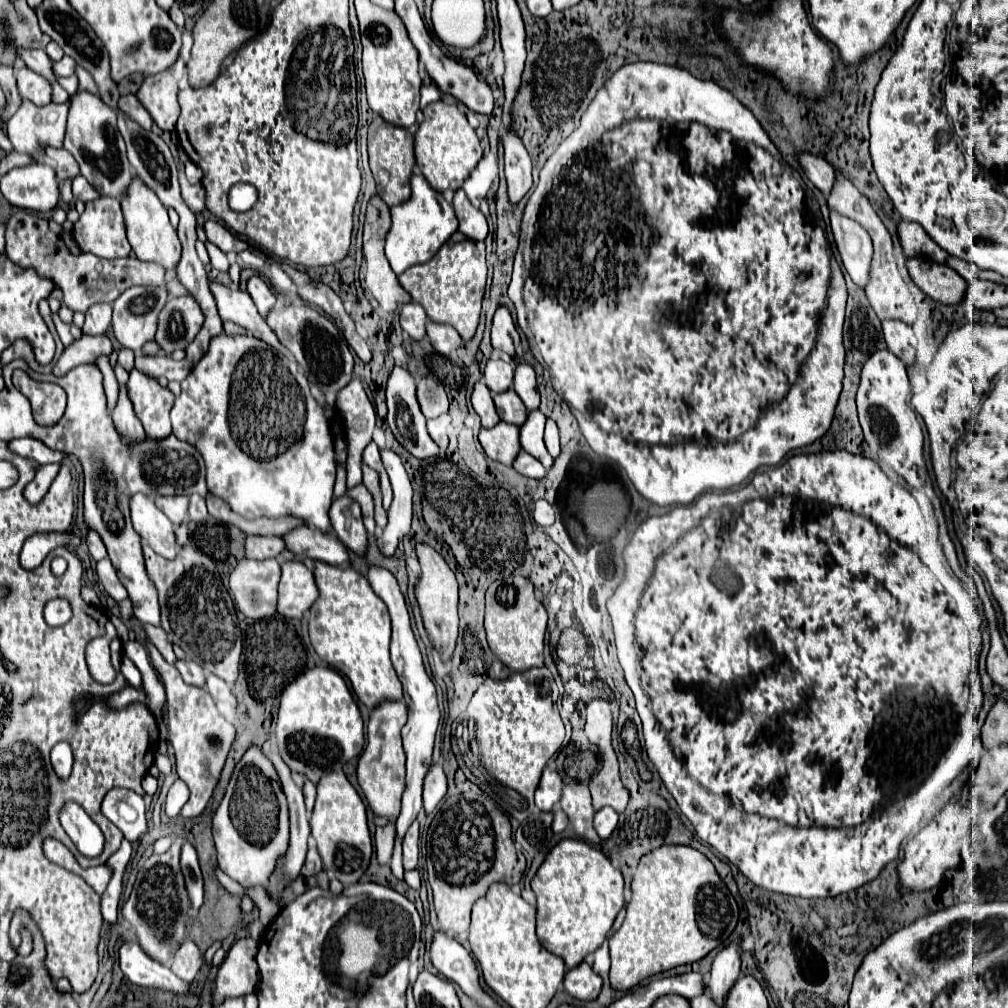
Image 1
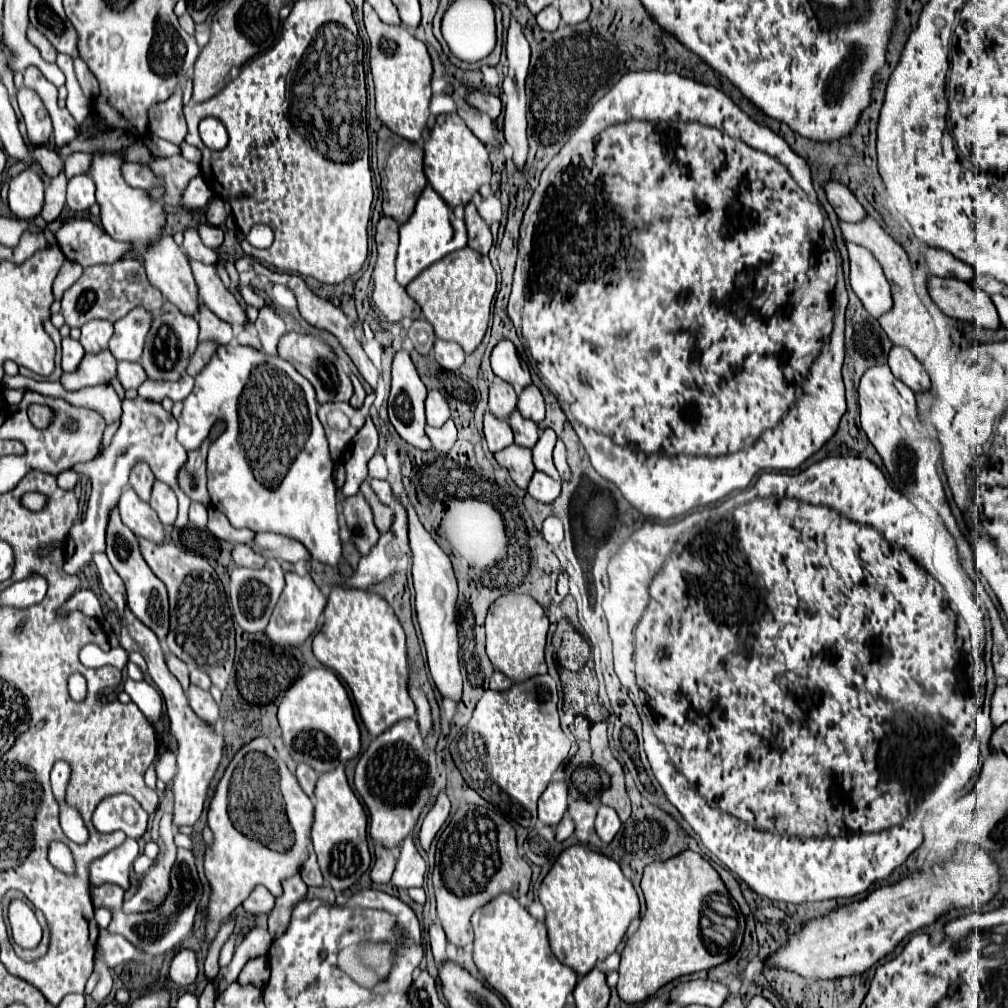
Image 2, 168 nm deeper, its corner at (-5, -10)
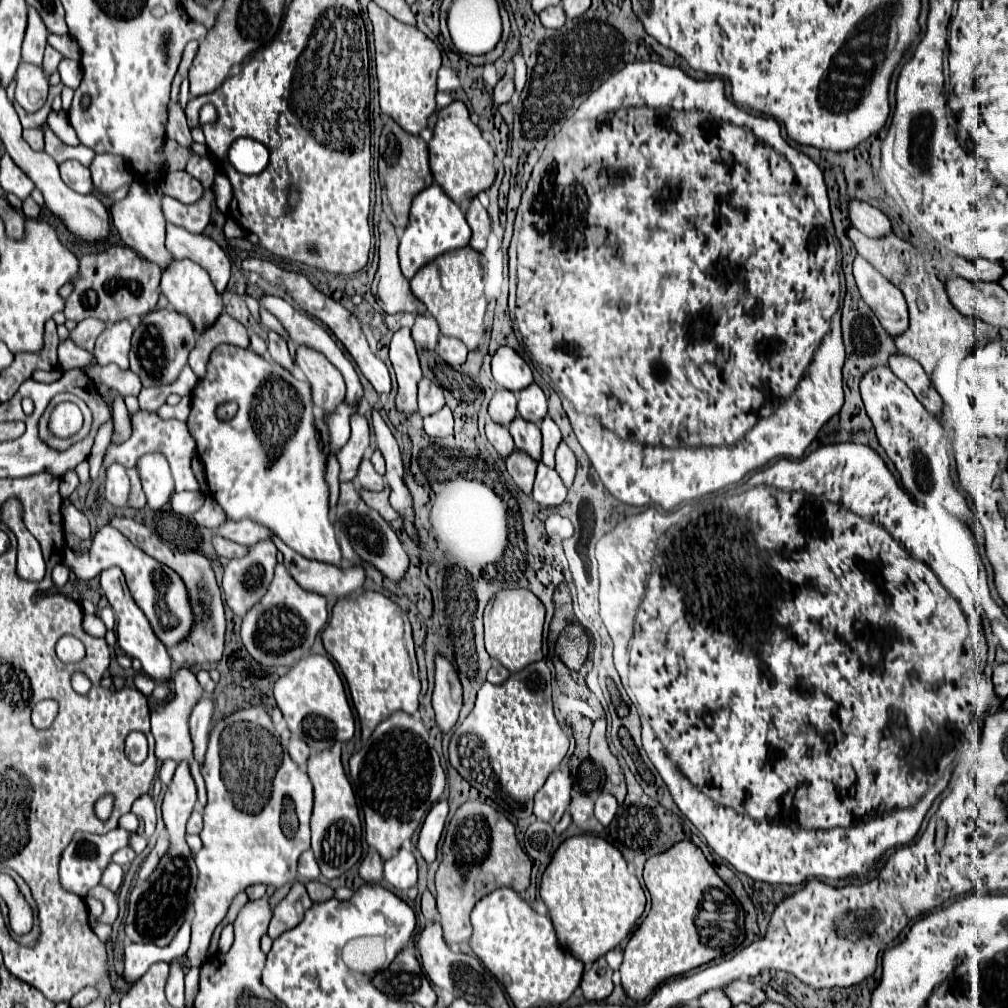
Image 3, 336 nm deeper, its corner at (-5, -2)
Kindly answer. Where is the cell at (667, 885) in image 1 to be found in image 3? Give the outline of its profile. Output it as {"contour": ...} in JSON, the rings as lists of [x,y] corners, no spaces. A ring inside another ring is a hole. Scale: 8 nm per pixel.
{"contour":[[[680,841],[668,851],[650,857],[644,867],[644,883],[652,895],[652,909],[630,937],[620,965],[622,987],[634,1001],[644,1001],[662,981],[724,955],[722,949],[700,943],[694,919],[700,913],[700,901],[708,889],[720,889],[730,895],[728,885],[716,875],[704,853],[692,841]]]}

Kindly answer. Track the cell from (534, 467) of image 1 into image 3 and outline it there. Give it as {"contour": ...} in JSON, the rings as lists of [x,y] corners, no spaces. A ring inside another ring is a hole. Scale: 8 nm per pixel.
{"contour":[[[538,463],[532,497],[536,503],[540,503],[544,507],[556,507],[566,499],[566,487],[564,487],[560,475],[554,469],[546,467],[544,463]]]}

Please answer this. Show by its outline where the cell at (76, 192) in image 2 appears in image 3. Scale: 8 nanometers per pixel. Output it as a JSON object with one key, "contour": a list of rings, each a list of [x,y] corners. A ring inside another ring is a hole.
{"contour":[[[64,161],[60,163],[60,177],[62,181],[78,191],[78,193],[90,193],[92,191],[92,179],[90,179],[90,169],[84,167],[80,161]]]}

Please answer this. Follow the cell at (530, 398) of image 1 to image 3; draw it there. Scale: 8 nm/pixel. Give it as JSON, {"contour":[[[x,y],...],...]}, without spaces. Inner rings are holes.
{"contour":[[[532,383],[530,387],[526,387],[522,393],[520,393],[520,399],[518,399],[518,415],[526,421],[534,421],[534,423],[540,423],[544,417],[546,417],[546,397],[542,393],[542,389]]]}

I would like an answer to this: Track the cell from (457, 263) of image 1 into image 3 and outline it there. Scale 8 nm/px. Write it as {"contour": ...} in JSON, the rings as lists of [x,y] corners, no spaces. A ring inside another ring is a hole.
{"contour":[[[462,247],[436,257],[424,265],[410,281],[412,293],[426,305],[428,313],[438,321],[440,333],[464,341],[474,351],[484,337],[484,313],[486,313],[486,257],[472,247]]]}

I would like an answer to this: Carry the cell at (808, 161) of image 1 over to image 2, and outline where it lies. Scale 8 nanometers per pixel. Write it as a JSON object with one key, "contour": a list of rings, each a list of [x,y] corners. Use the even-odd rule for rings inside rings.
{"contour":[[[828,181],[828,183],[824,183],[824,193],[826,193],[828,203],[834,207],[836,215],[842,221],[856,223],[856,221],[860,221],[866,215],[864,207],[856,201],[856,197],[852,195],[852,191],[844,183],[840,183],[840,181]]]}

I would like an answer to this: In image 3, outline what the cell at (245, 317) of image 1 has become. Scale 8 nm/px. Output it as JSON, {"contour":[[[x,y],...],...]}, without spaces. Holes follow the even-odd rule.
{"contour":[[[168,223],[166,247],[174,259],[190,259],[208,271],[218,293],[224,293],[230,279],[230,261],[220,245],[204,233],[190,233],[184,227]]]}

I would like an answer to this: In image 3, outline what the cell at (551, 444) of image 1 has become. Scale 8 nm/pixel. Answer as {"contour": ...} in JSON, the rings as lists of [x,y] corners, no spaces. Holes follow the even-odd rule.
{"contour":[[[560,443],[558,451],[556,451],[556,471],[562,477],[564,485],[570,487],[572,481],[574,481],[574,473],[576,473],[576,457],[568,449],[566,443]]]}

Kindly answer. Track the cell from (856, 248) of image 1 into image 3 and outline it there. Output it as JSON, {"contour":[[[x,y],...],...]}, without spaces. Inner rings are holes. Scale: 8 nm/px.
{"contour":[[[860,255],[854,259],[854,277],[862,299],[874,311],[890,337],[898,337],[908,327],[908,307],[904,295],[888,279],[884,279]]]}

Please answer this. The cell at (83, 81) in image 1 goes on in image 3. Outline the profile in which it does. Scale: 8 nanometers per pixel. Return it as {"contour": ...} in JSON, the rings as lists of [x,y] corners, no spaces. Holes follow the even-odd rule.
{"contour":[[[20,63],[16,71],[16,101],[26,111],[38,111],[46,103],[48,81],[40,67]]]}

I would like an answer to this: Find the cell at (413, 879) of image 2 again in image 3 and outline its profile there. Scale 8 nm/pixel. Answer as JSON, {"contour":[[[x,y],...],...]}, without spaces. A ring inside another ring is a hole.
{"contour":[[[402,847],[392,859],[384,863],[384,879],[400,891],[408,891],[410,887],[414,887],[416,877],[418,869],[410,847]]]}

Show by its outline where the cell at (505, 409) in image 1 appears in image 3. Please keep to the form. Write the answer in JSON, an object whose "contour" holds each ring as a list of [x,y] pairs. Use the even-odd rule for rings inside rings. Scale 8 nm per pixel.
{"contour":[[[516,417],[510,425],[510,435],[514,439],[514,445],[518,451],[530,455],[532,459],[540,461],[542,457],[542,435],[540,435],[540,427],[536,423],[524,421],[522,417]]]}

